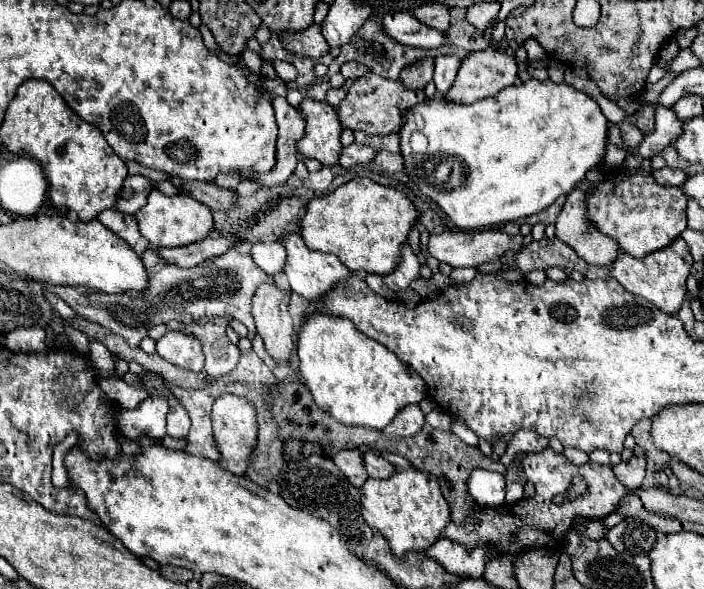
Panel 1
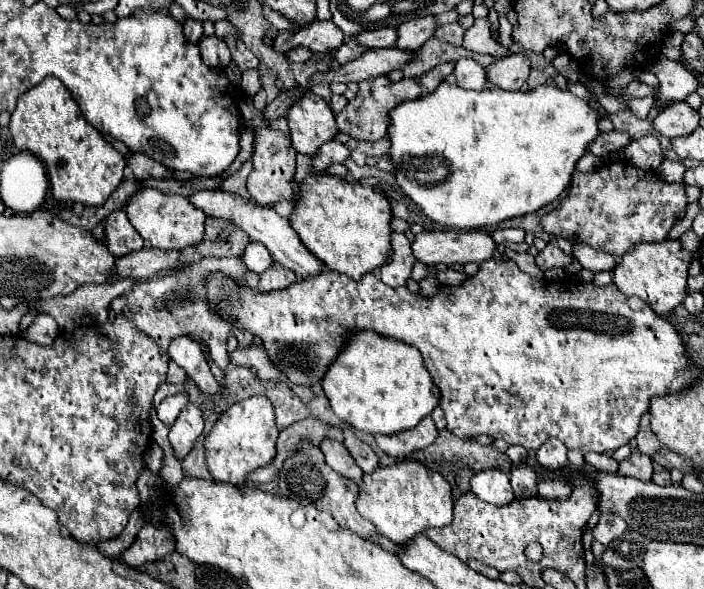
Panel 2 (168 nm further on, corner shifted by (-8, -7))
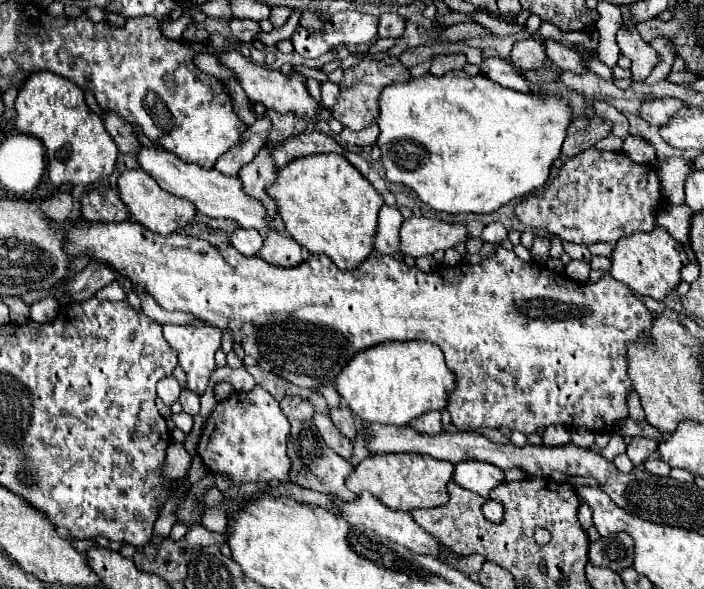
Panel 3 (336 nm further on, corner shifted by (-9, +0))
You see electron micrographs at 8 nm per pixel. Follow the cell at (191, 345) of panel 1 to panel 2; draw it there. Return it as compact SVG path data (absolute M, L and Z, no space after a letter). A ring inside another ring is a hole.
M175 337L175 339L171 339L167 353L179 367L185 369L187 377L191 377L203 393L207 393L207 395L219 393L219 385L203 357L201 345L195 339Z

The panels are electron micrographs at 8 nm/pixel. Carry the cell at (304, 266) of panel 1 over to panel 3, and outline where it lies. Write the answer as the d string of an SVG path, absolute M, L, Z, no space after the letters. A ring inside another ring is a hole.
M144 146L140 150L140 156L136 156L136 160L144 168L144 172L154 176L160 188L190 200L200 212L204 212L210 218L230 218L230 220L236 220L242 228L254 228L264 234L278 230L274 222L268 218L264 204L246 196L238 176L224 176L218 170L204 170L200 166L180 160L176 154L168 150L154 150L154 148L144 148Z

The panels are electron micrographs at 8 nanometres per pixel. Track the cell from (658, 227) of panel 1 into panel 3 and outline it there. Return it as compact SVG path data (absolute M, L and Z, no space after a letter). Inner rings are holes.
M588 148L566 160L560 174L554 178L550 186L540 192L534 192L524 202L516 206L516 216L520 222L532 228L544 228L550 234L560 236L564 242L574 244L596 244L608 242L616 244L618 238L634 234L634 232L650 232L656 226L656 210L662 206L662 186L656 170L646 164L636 164L628 160L622 152L600 152L596 148Z

